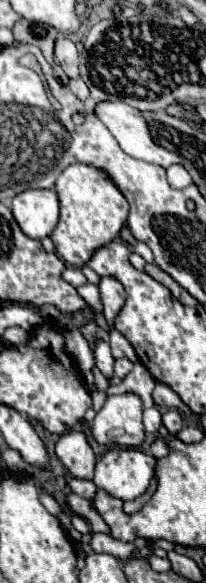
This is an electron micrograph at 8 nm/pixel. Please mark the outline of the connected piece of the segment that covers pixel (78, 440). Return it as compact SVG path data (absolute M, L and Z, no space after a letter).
M67 432L57 440L57 456L73 478L93 478L95 454L83 432Z

